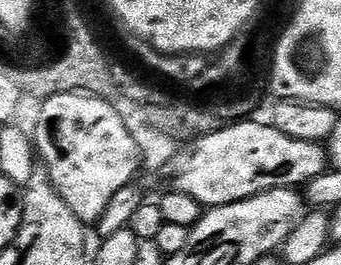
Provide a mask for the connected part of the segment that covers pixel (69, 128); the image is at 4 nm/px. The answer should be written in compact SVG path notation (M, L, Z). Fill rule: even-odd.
M60 92L40 101L39 108L41 113L37 125L31 128L31 139L40 163L63 202L71 206L71 214L86 226L96 225L111 198L134 183L133 175L141 168L141 148L109 98Z

